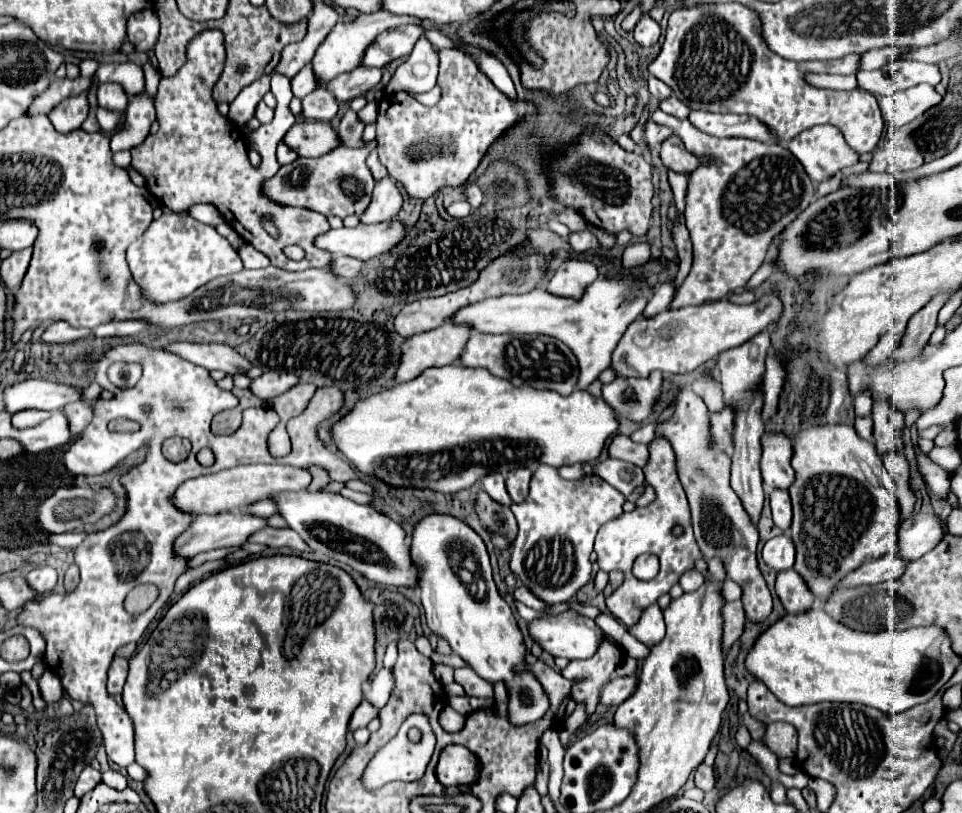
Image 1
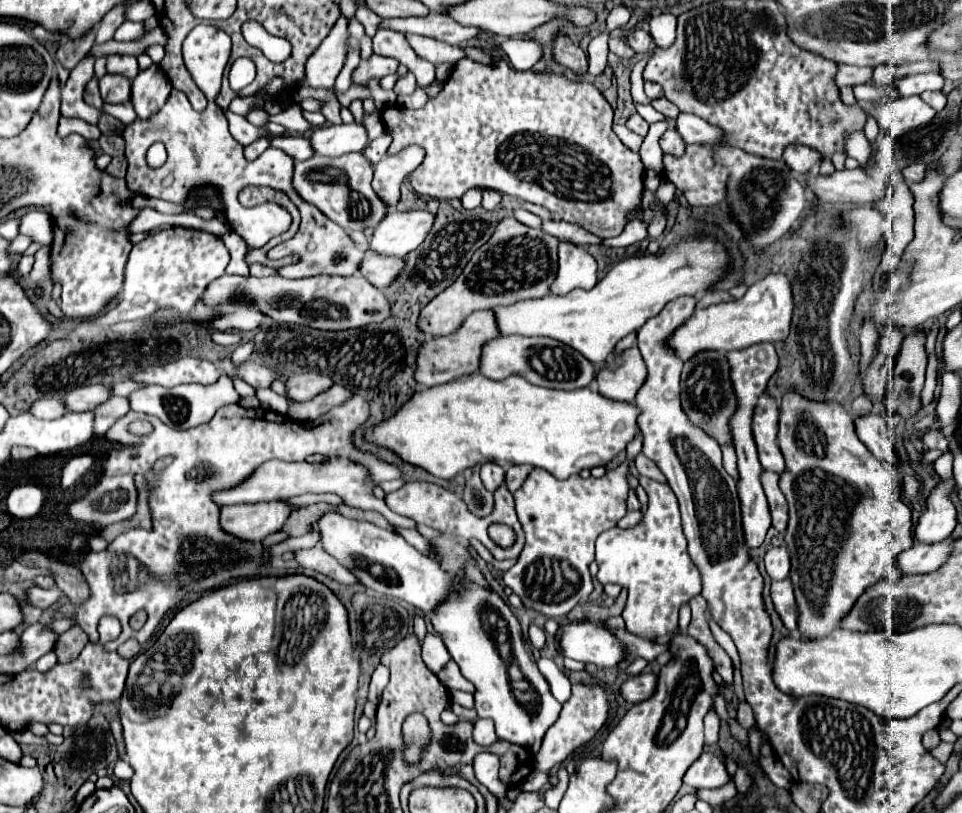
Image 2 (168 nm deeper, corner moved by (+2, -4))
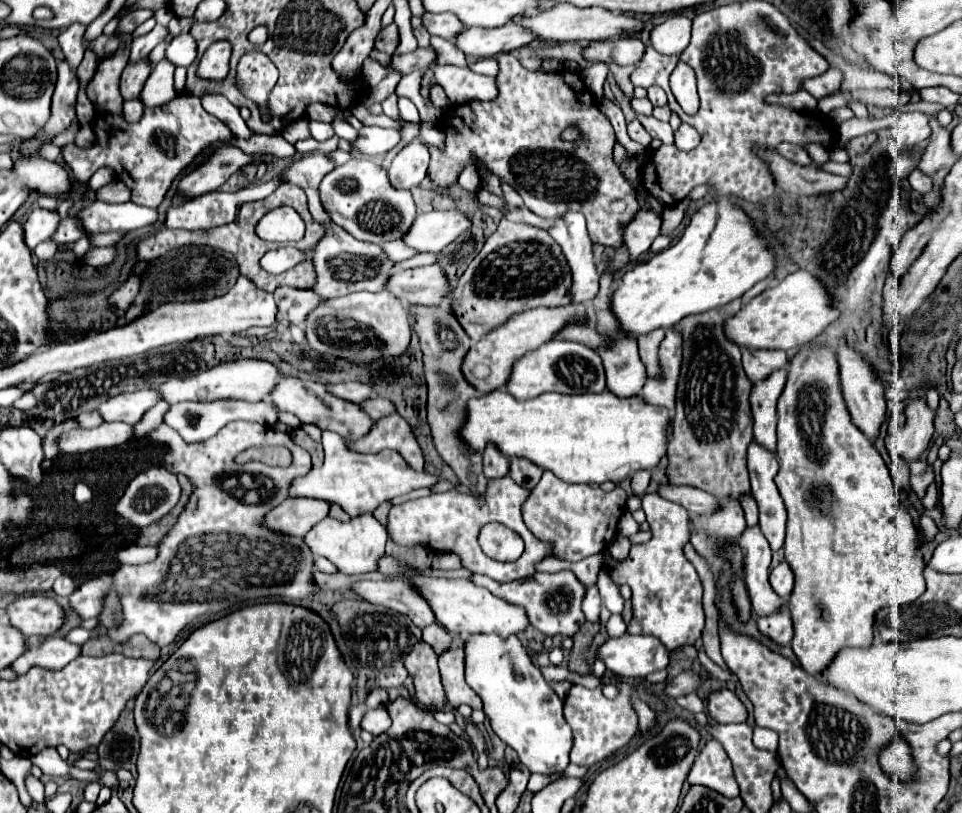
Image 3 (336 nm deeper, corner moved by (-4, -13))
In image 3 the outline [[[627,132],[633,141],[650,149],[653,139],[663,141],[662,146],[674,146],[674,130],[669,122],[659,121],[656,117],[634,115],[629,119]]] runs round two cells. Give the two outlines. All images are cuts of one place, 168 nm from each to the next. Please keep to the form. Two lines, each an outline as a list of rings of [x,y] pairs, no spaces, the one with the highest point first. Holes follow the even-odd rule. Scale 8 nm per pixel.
[[[634,115],[653,139],[663,141],[662,146],[674,146],[674,130],[669,122],[659,121],[656,117]]]
[[[635,116],[629,119],[627,132],[633,141],[637,141],[637,143],[643,145],[647,150],[650,149],[649,146],[651,145],[651,141],[653,141],[653,137],[649,135],[648,131],[646,131],[645,127],[641,125],[640,121],[636,119]]]

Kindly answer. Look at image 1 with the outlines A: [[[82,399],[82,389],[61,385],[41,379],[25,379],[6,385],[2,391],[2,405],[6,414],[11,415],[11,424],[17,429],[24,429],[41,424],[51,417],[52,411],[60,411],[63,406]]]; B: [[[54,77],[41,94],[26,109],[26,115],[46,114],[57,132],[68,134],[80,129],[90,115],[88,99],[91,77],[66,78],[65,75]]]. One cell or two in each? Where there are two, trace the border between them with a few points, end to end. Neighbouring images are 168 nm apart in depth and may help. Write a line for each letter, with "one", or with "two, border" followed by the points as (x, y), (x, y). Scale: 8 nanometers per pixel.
A: two, border (51, 411), (34, 408), (24, 409), (17, 411), (11, 417)
B: two, border (88, 89), (62, 99), (46, 115)

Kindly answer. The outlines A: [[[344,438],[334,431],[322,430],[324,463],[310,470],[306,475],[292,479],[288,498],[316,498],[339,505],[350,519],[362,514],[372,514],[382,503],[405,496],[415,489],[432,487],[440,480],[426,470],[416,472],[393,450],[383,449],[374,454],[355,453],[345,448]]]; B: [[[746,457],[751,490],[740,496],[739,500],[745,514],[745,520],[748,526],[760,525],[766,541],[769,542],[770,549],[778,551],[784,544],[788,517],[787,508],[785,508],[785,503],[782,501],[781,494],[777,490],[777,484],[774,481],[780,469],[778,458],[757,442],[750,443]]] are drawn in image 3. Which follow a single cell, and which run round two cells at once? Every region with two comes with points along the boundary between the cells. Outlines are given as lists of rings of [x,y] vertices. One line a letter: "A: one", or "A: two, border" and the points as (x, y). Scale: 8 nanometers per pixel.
A: one
B: two, border (750, 491), (757, 505), (758, 523)

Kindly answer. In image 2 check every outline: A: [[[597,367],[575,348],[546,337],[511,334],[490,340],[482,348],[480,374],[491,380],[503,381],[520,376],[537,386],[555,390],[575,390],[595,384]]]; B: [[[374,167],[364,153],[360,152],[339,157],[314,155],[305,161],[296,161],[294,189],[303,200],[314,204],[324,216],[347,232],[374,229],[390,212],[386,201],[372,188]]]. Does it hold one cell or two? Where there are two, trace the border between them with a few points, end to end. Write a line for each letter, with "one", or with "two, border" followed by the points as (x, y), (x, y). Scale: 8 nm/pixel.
A: one
B: one

